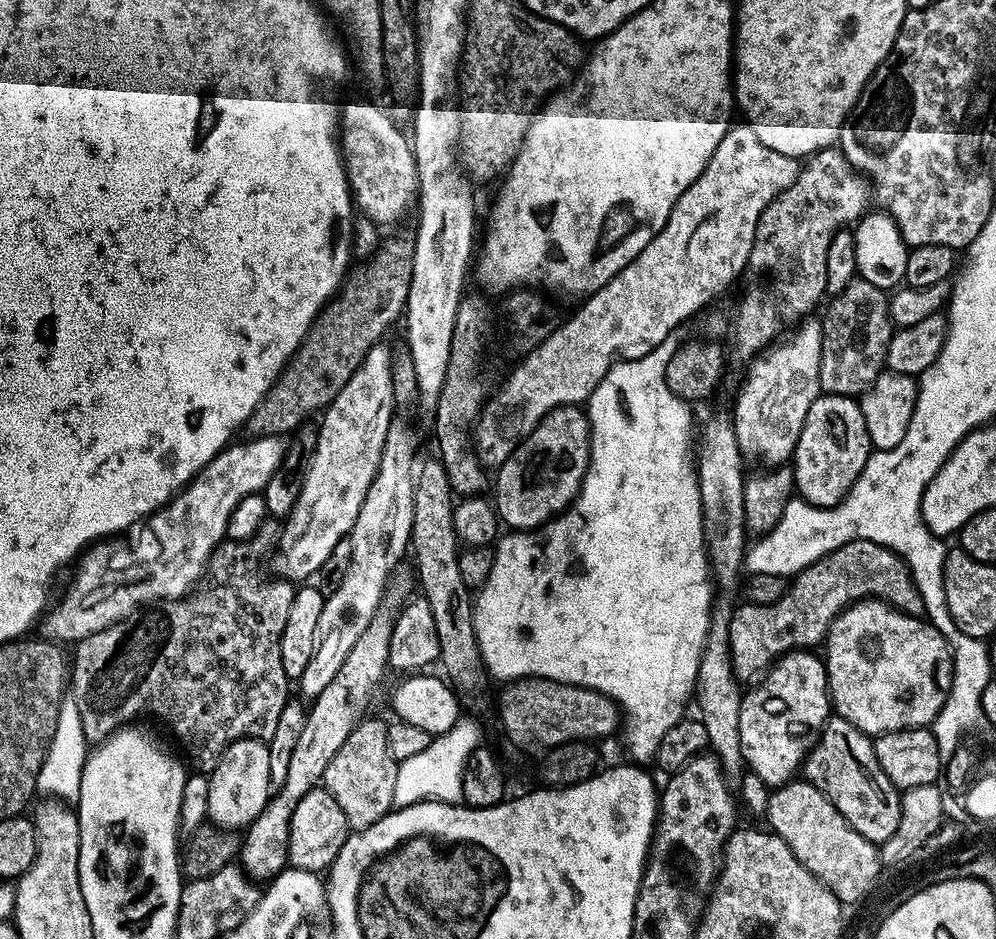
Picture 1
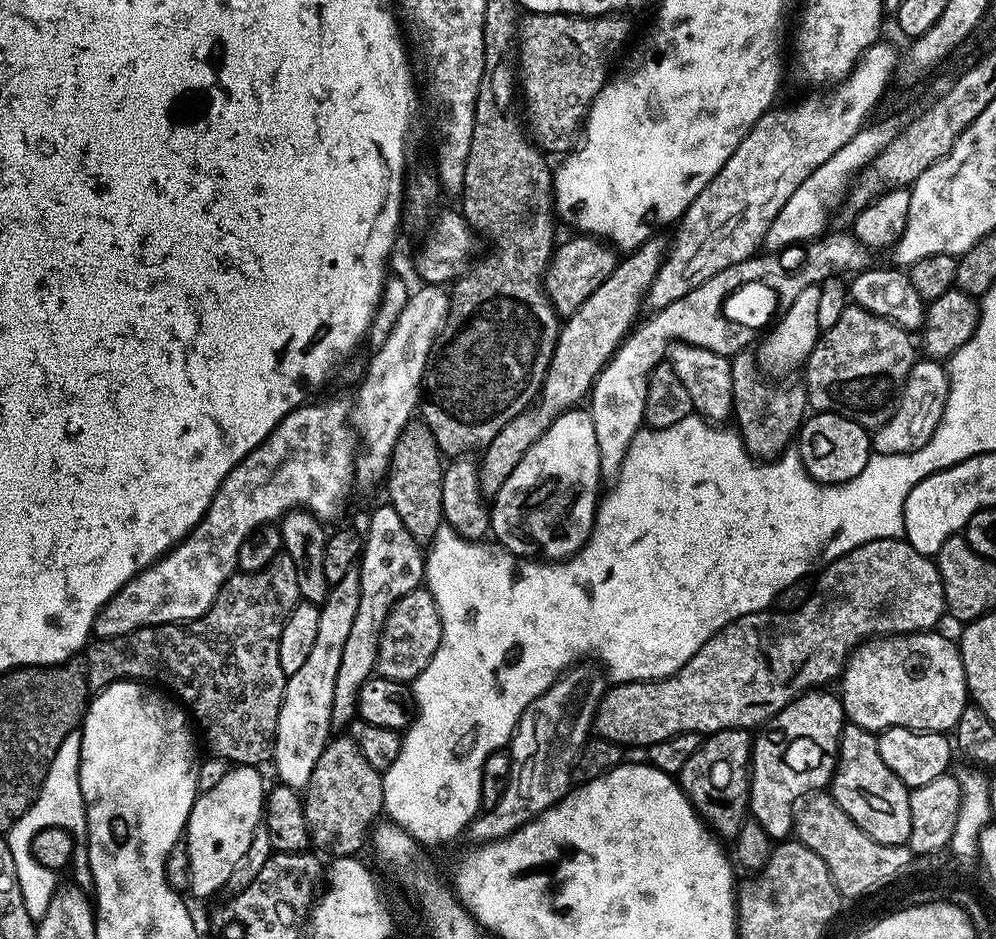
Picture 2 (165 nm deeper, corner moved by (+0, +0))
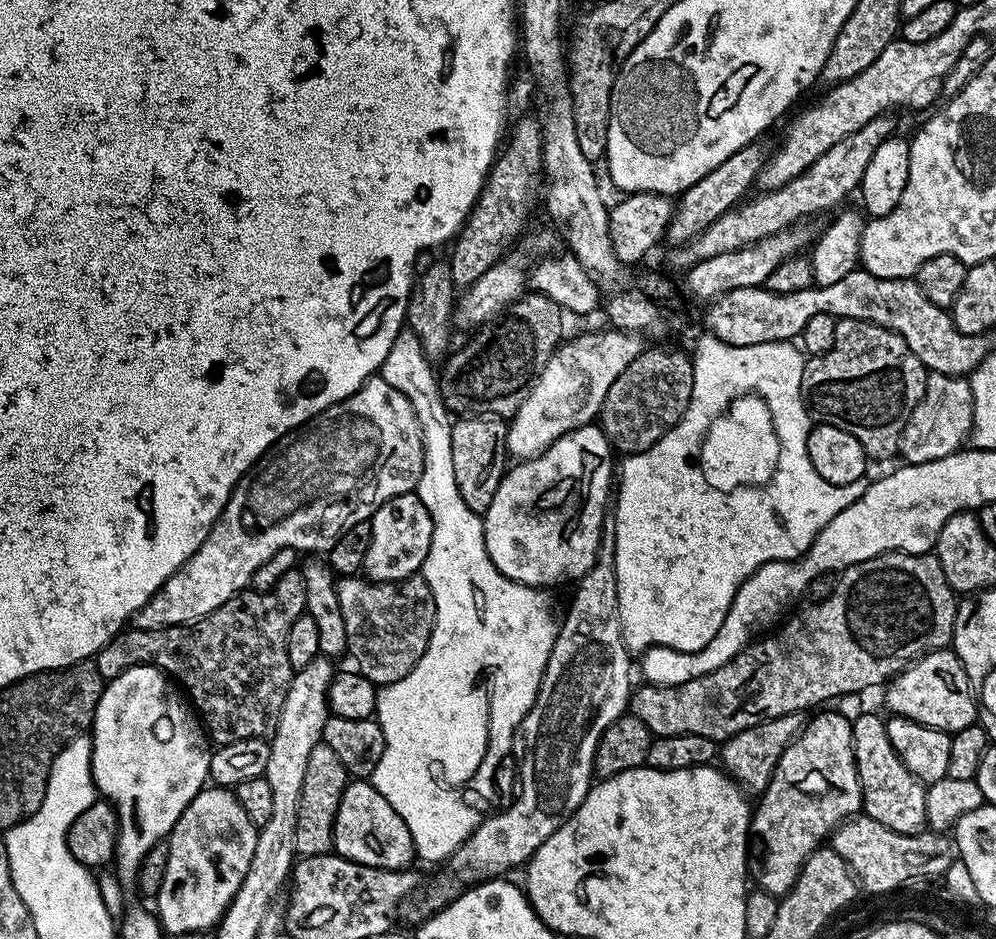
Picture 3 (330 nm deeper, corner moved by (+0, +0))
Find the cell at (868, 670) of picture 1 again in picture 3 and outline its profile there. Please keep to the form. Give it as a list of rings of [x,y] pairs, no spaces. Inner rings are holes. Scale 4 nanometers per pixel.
[[[955,651],[927,652],[921,660],[915,660],[892,677],[887,688],[889,713],[905,716],[949,734],[966,730],[966,726],[977,723],[978,704],[974,699],[974,684],[968,679]]]

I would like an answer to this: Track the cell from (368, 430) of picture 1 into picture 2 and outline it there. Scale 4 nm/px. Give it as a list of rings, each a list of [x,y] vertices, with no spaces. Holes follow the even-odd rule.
[[[421,283],[419,285],[420,289],[413,291],[408,297],[406,306],[402,310],[402,314],[398,314],[398,322],[394,322],[394,330],[390,330],[390,334],[386,338],[386,342],[380,344],[376,349],[376,353],[372,356],[372,361],[369,359],[367,361],[363,379],[359,381],[358,387],[360,390],[356,394],[356,401],[353,399],[350,404],[350,423],[359,439],[362,441],[362,451],[356,459],[356,470],[359,479],[372,480],[375,476],[380,475],[380,477],[387,471],[387,467],[390,463],[390,457],[392,455],[392,447],[396,444],[396,440],[402,434],[402,430],[408,423],[417,415],[418,405],[420,402],[420,383],[424,377],[424,371],[428,365],[428,355],[432,352],[432,348],[436,345],[437,338],[440,337],[440,332],[444,328],[444,323],[448,317],[448,302],[450,299],[449,293],[445,291],[441,285],[438,284],[428,284]]]

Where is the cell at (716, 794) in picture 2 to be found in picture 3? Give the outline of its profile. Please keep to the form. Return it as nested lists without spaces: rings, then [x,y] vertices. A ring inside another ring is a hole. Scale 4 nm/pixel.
[[[791,712],[778,718],[763,720],[760,724],[734,734],[718,748],[718,760],[723,771],[739,784],[745,794],[763,794],[770,786],[770,778],[778,766],[778,758],[782,758],[786,746],[790,746],[790,742],[800,735],[805,723],[804,712]]]

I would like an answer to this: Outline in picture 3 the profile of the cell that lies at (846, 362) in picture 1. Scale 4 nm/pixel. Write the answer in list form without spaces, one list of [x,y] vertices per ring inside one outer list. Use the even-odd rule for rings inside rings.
[[[837,319],[832,349],[821,356],[811,357],[804,366],[800,391],[807,407],[817,417],[820,415],[819,419],[823,423],[838,426],[838,430],[846,430],[846,434],[854,434],[864,455],[873,461],[888,460],[899,453],[902,430],[926,390],[928,369],[910,351],[905,351],[904,357],[896,356],[903,348],[904,340],[889,328],[880,328],[876,324],[869,324],[867,320]],[[872,351],[881,352],[888,357],[885,360],[880,356],[872,357]]]

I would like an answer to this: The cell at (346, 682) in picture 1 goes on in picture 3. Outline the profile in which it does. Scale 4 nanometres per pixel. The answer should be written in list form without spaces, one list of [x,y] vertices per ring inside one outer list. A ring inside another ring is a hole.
[[[415,491],[390,498],[373,514],[371,521],[370,550],[366,550],[366,562],[362,569],[367,579],[382,582],[405,580],[417,575],[426,562],[426,554],[432,541],[432,519],[422,506]]]

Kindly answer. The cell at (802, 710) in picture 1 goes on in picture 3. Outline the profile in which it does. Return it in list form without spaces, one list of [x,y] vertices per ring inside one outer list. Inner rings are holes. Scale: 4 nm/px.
[[[820,710],[815,713],[816,717],[809,719],[805,723],[804,728],[800,731],[800,735],[790,742],[790,746],[786,746],[786,750],[782,754],[782,758],[778,758],[778,766],[774,770],[774,774],[770,778],[770,786],[759,797],[760,805],[755,805],[752,813],[752,826],[750,829],[751,835],[756,836],[764,843],[764,873],[760,876],[759,887],[767,891],[770,895],[777,898],[787,896],[788,891],[796,884],[797,878],[800,876],[800,871],[804,869],[806,858],[813,852],[814,849],[821,847],[825,843],[827,836],[831,837],[836,829],[845,823],[847,816],[852,816],[855,812],[859,813],[862,808],[860,798],[860,779],[856,773],[856,759],[854,758],[854,750],[852,749],[852,720],[849,717],[844,717],[840,712],[824,712],[828,710]]]

